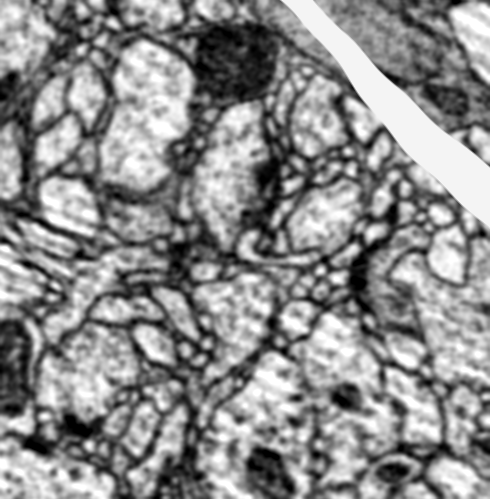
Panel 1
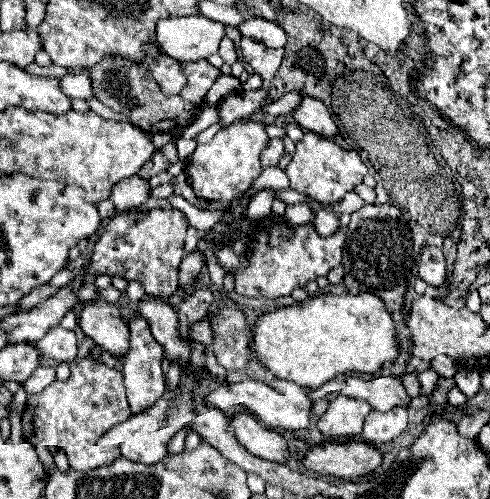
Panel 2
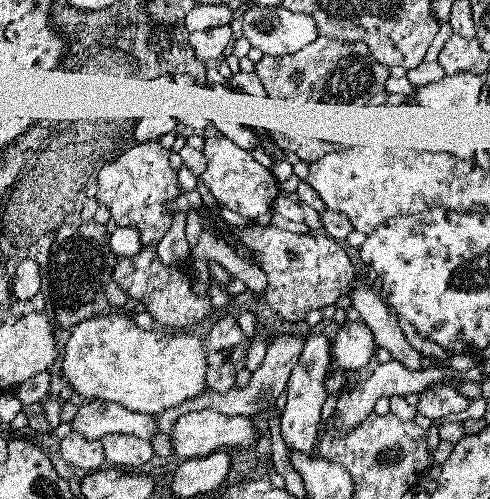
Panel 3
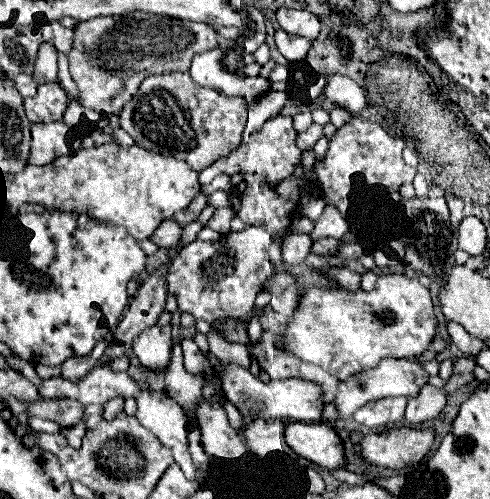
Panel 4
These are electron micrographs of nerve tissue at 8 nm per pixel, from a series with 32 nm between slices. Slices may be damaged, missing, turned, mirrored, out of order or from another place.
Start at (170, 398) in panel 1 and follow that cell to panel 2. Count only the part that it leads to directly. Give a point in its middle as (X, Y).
(61, 345)

